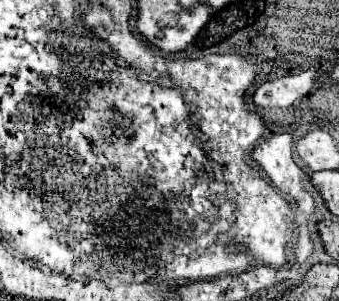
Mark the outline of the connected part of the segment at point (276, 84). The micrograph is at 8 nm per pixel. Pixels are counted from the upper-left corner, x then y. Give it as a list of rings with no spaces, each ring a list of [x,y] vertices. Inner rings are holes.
[[[322,67],[306,69],[298,75],[286,75],[278,77],[274,81],[262,83],[254,93],[254,103],[262,109],[274,109],[274,107],[290,107],[300,97],[308,95],[314,83],[318,81]]]

